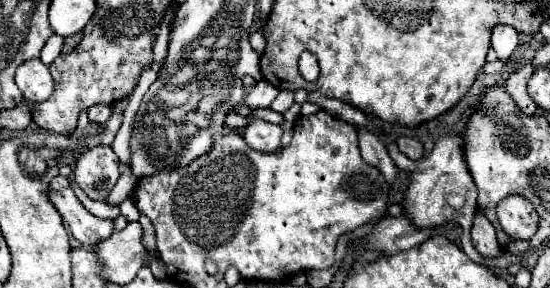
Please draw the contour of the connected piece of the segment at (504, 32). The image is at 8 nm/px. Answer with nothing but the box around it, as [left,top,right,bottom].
[492,24,520,60]

